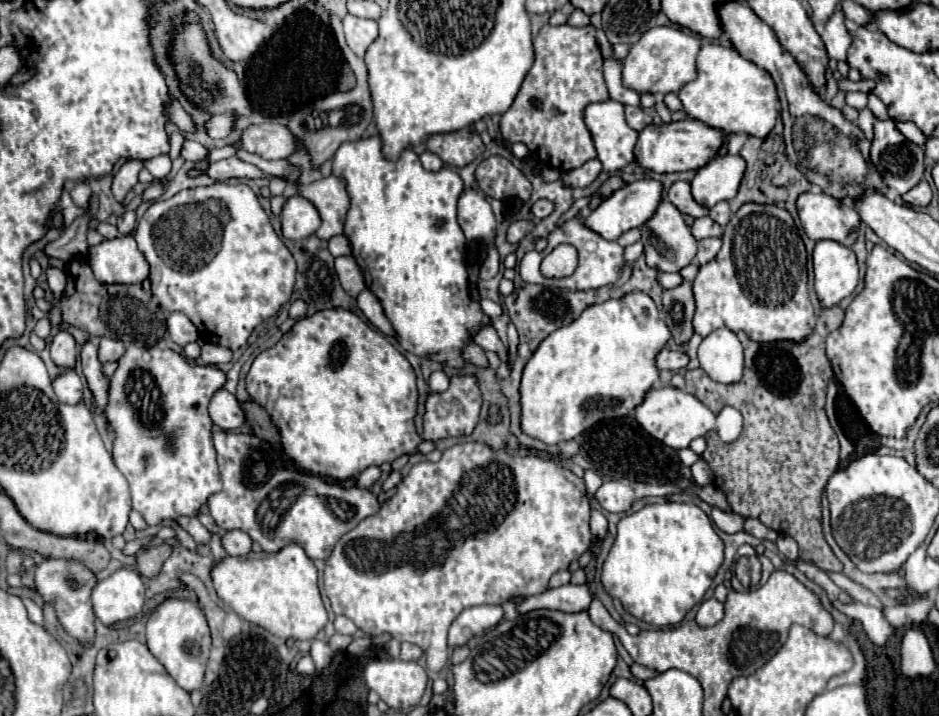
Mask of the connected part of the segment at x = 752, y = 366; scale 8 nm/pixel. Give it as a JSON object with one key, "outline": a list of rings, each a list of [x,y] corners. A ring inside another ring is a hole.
{"outline":[[[816,305],[816,325],[806,337],[806,341],[794,343],[794,341],[776,341],[776,343],[756,343],[750,341],[742,331],[738,333],[738,339],[744,347],[744,375],[738,383],[716,383],[712,381],[702,369],[686,371],[686,393],[694,395],[698,401],[702,401],[712,413],[718,413],[724,405],[736,407],[744,417],[744,429],[742,435],[734,443],[722,443],[716,435],[716,431],[708,431],[704,435],[706,439],[706,451],[700,455],[714,473],[714,483],[726,493],[726,499],[734,513],[738,513],[742,519],[756,517],[766,527],[772,527],[778,533],[790,535],[798,547],[800,547],[800,559],[806,563],[814,563],[816,567],[824,571],[842,571],[842,563],[832,553],[830,545],[824,539],[822,533],[822,491],[830,479],[830,475],[838,469],[838,437],[834,429],[830,427],[826,413],[824,413],[824,401],[826,401],[826,385],[832,379],[832,367],[824,351],[826,337],[836,331],[844,321],[844,311],[840,307],[820,307]]]}

